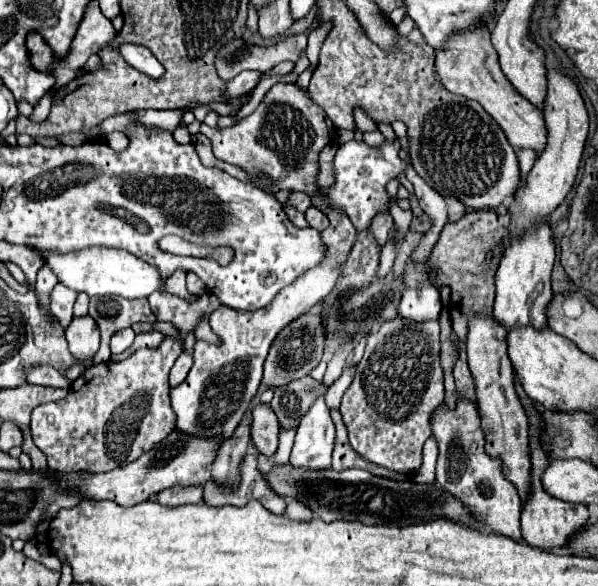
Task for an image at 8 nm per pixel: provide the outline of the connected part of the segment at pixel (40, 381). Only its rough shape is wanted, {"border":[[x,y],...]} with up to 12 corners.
{"border":[[32,368],[28,382],[52,388],[70,388],[68,378],[54,368]]}

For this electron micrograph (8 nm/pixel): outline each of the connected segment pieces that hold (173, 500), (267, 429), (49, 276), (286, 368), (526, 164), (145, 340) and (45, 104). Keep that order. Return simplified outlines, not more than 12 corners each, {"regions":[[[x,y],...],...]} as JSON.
{"regions":[[[172,486],[156,494],[164,506],[204,502],[204,486]],[[270,404],[252,408],[250,438],[256,450],[272,456],[280,422]],[[44,264],[36,276],[36,296],[48,308],[48,294],[56,274]],[[320,308],[276,336],[264,386],[288,384],[318,366],[324,350]],[[518,150],[520,174],[530,172],[536,154],[532,150]],[[162,332],[136,334],[134,344],[110,360],[124,360],[138,348],[156,348],[164,340]],[[53,92],[43,96],[30,119],[43,122],[50,113]]]}

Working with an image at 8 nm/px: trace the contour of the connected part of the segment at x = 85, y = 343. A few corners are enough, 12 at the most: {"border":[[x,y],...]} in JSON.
{"border":[[72,318],[66,340],[74,356],[92,358],[100,346],[96,322]]}

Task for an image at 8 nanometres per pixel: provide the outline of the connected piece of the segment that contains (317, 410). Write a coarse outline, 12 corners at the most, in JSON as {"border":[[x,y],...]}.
{"border":[[324,396],[300,420],[292,466],[330,466],[334,422]]}

